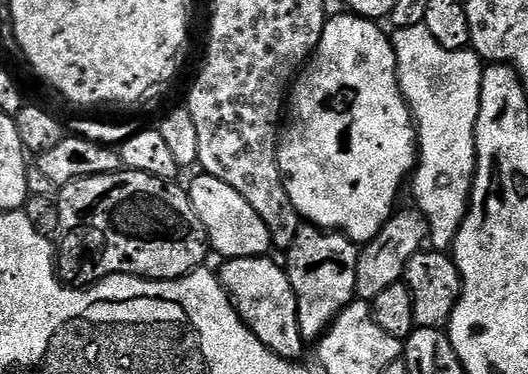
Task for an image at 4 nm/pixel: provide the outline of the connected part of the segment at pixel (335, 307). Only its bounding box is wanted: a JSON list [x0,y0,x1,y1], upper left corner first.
[285,224,358,342]

